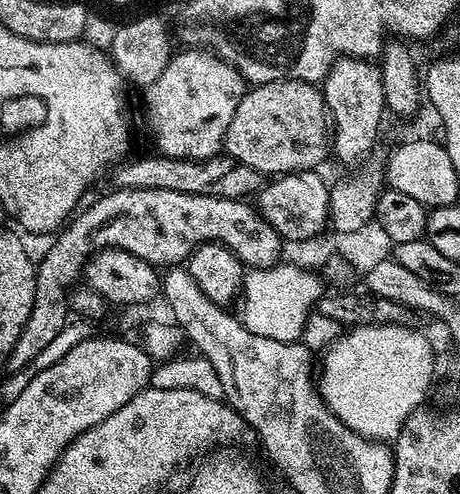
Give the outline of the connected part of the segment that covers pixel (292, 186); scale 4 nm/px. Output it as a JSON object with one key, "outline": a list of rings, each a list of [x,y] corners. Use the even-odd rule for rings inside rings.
{"outline":[[[298,170],[294,174],[273,177],[269,184],[261,185],[258,191],[258,213],[279,232],[281,239],[288,242],[304,242],[320,234],[329,225],[329,183],[319,178],[316,170]]]}

